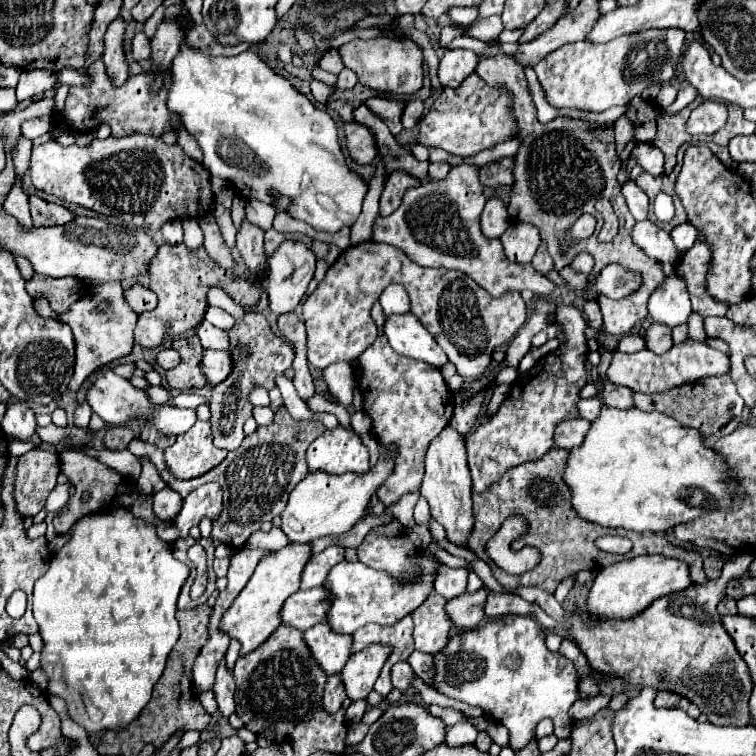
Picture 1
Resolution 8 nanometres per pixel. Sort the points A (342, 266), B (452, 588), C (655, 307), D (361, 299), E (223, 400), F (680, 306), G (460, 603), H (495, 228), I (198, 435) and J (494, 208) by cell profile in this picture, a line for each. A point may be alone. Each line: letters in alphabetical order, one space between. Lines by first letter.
A D
B
C F
E
G
H J
I

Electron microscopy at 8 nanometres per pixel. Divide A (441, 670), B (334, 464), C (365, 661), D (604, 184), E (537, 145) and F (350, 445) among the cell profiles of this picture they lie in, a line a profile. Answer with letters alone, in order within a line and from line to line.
A
B F
C
D E

